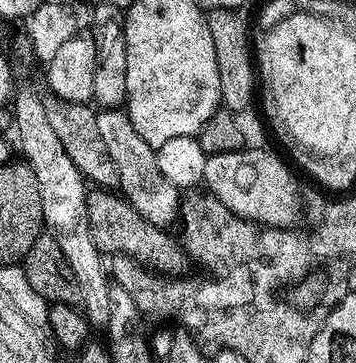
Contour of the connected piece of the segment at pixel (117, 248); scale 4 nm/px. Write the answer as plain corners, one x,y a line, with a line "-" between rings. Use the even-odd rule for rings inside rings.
91,189
87,192
87,225
93,245
104,256
127,255
139,263
163,273
171,273
179,262
184,262
184,254
178,242
166,234
164,228
155,227
135,212
126,199
107,189
-
163,270
163,271
162,271

